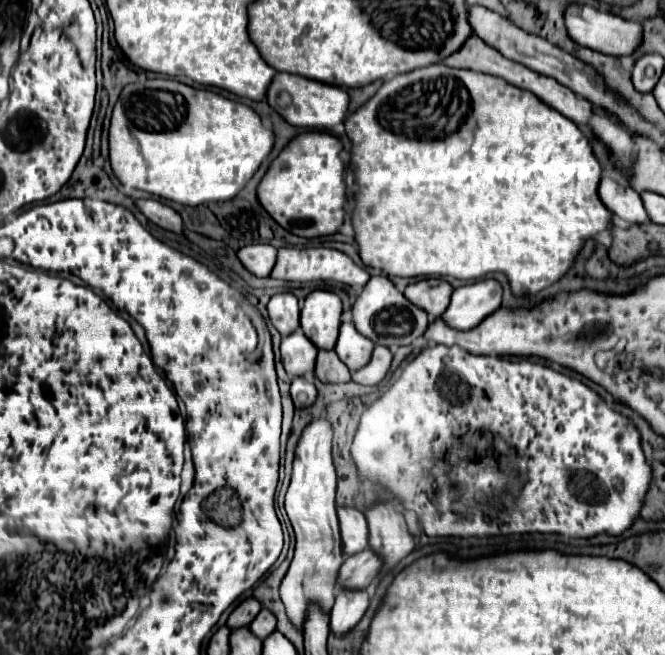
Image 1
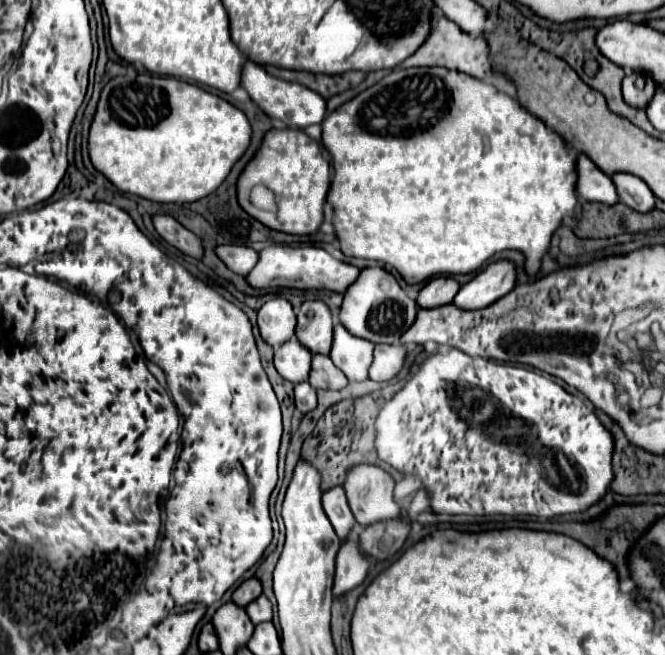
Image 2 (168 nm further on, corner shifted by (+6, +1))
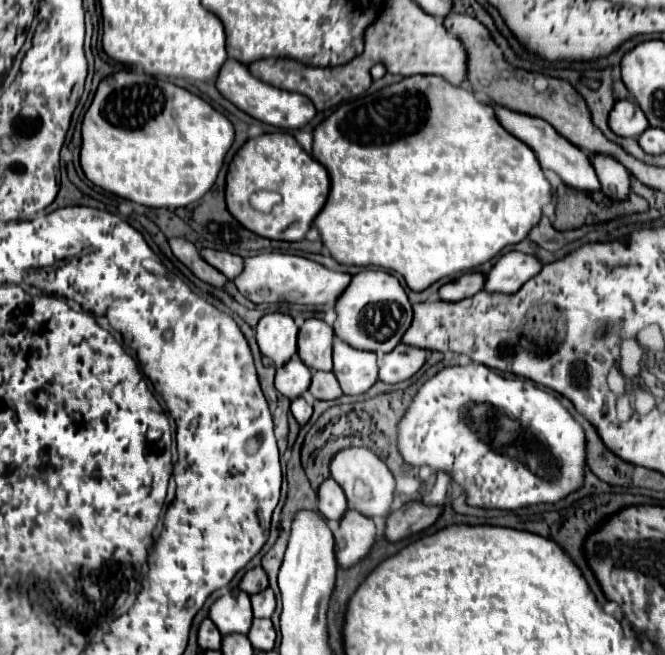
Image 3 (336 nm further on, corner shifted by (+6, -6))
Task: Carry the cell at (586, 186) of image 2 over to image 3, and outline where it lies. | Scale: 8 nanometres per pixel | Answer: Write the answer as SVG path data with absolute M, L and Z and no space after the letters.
M496 106L496 116L500 120L500 124L512 132L516 138L520 138L524 144L528 144L538 160L542 162L542 168L548 168L548 170L554 170L562 182L568 186L568 188L574 188L574 190L582 190L582 192L600 192L600 182L598 182L598 176L592 168L592 162L590 162L590 156L586 152L582 152L580 148L576 148L572 142L568 142L564 136L556 134L554 128L540 120L540 118L532 118L532 116L524 116L520 112L512 112L512 110L506 110L502 106Z

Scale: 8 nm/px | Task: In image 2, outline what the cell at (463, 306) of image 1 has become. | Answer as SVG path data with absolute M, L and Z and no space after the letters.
M500 259L482 269L470 283L462 285L454 297L454 305L462 309L482 309L504 297L516 285L516 265Z

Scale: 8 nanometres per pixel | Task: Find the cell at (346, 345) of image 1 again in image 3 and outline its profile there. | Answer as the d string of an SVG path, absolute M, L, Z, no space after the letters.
M334 338L334 376L344 394L364 394L378 380L376 354L356 350Z

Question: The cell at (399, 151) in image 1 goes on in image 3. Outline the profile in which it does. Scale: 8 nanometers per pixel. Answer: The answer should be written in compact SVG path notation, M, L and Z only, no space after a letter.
M408 76L396 84L384 86L374 94L364 94L360 98L344 102L332 116L328 116L322 124L316 126L312 156L330 174L330 196L322 212L316 216L314 226L320 230L322 242L330 250L332 258L346 266L378 266L384 270L394 270L402 274L408 288L414 292L426 290L430 284L444 276L452 276L462 270L472 272L480 264L494 258L504 246L522 242L530 234L530 230L540 224L542 208L550 204L554 194L534 150L520 142L516 136L512 136L506 128L502 128L494 108L488 102L476 100L476 96L470 90L454 86L442 80L440 76Z

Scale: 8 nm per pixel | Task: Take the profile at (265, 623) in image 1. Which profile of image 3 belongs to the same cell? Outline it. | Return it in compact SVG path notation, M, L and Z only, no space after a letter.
M266 588L264 592L250 596L252 600L252 610L254 610L254 618L270 618L274 614L276 608L276 600L274 600L274 592L270 588Z

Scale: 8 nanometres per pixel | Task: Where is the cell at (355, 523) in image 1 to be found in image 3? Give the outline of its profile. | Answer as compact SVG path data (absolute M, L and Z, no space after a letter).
M332 478L324 480L324 484L318 490L318 510L328 522L338 522L348 510L346 496Z

